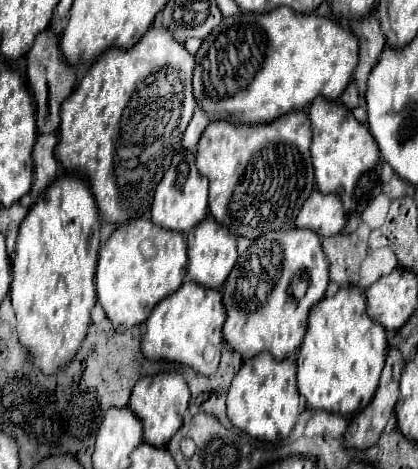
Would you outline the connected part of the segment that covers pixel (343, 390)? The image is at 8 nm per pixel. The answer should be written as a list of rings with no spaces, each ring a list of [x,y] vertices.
[[[341,287],[331,299],[321,299],[309,313],[307,333],[297,357],[297,387],[307,407],[351,415],[367,407],[385,365],[385,329],[367,315],[367,297],[359,287]]]

